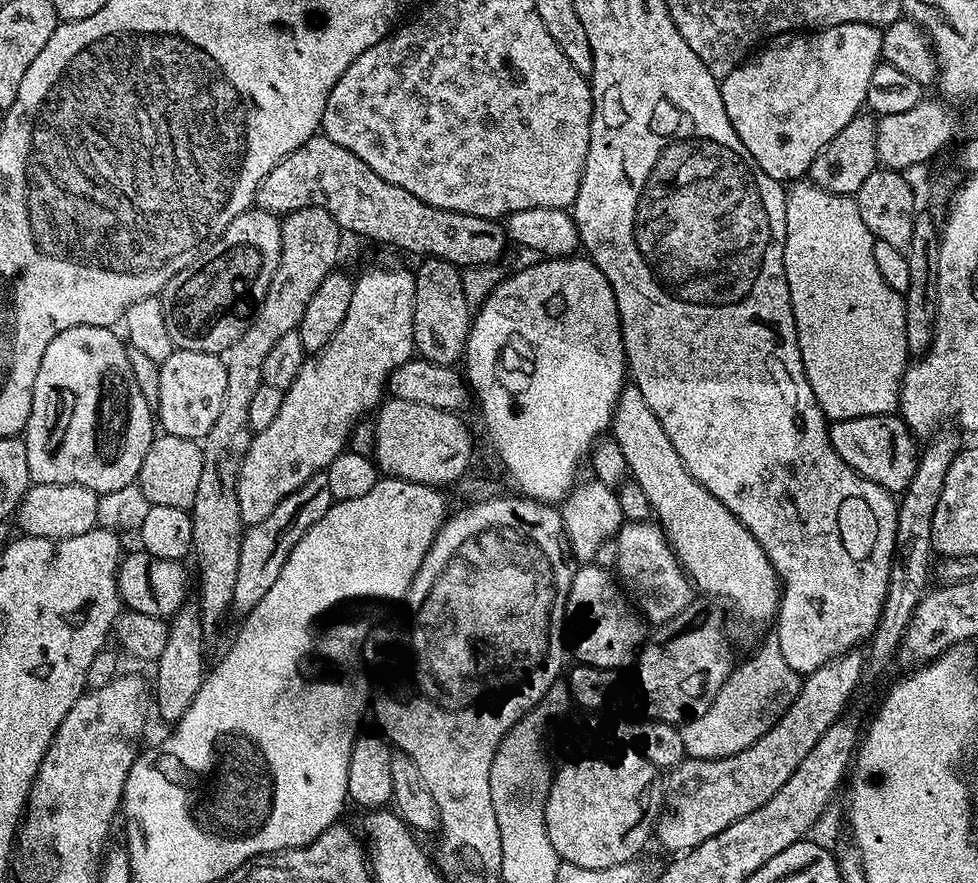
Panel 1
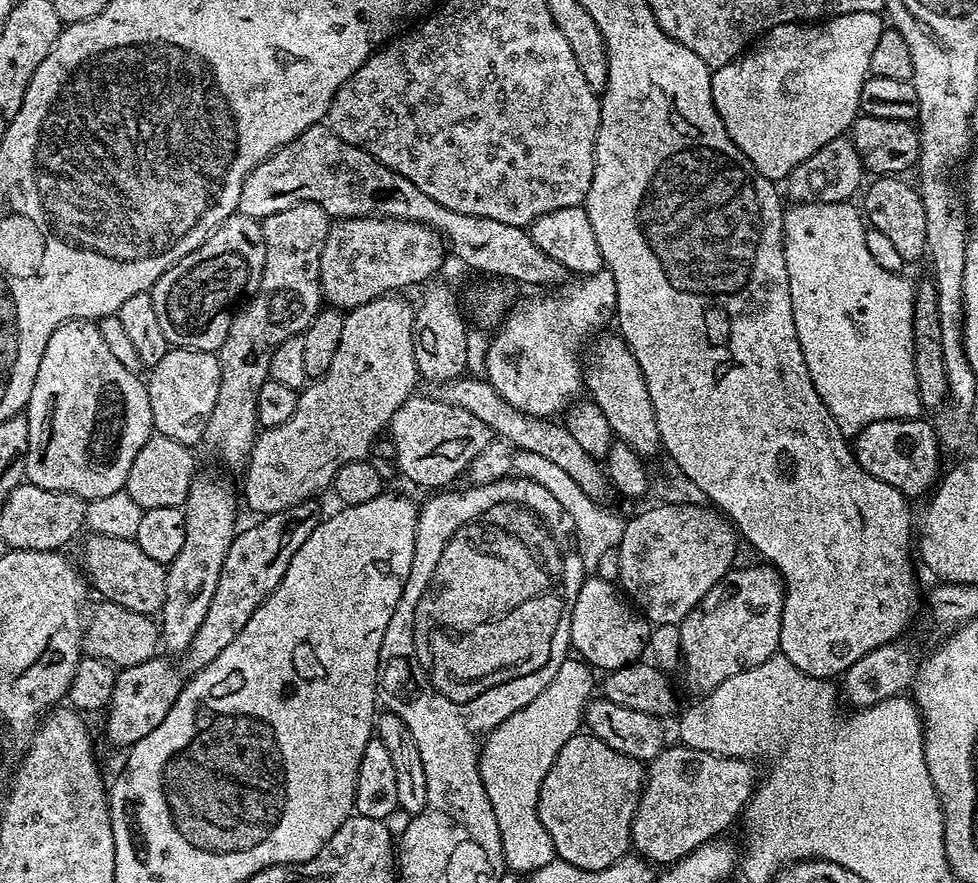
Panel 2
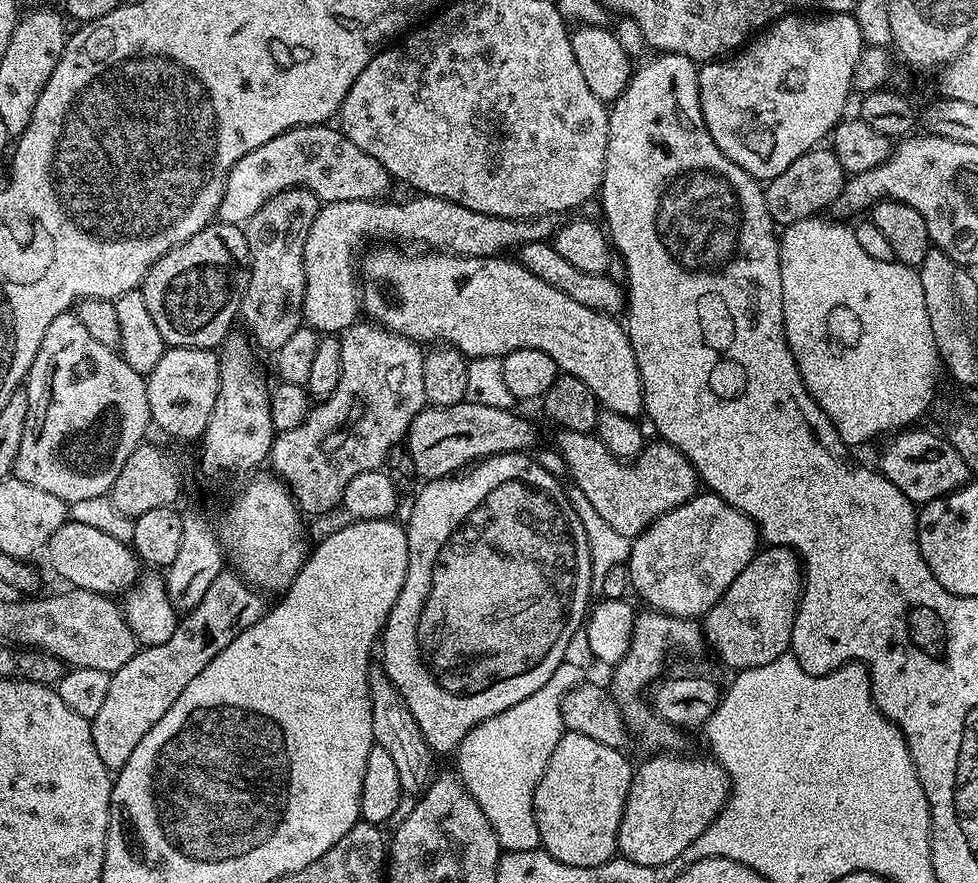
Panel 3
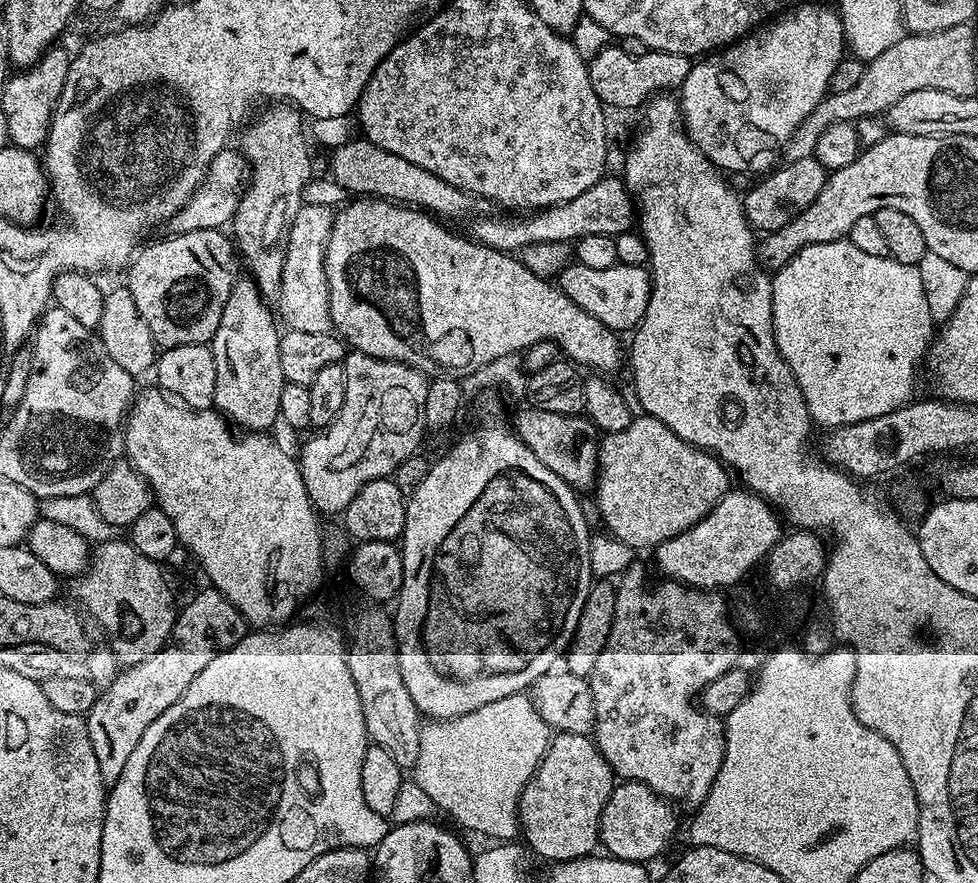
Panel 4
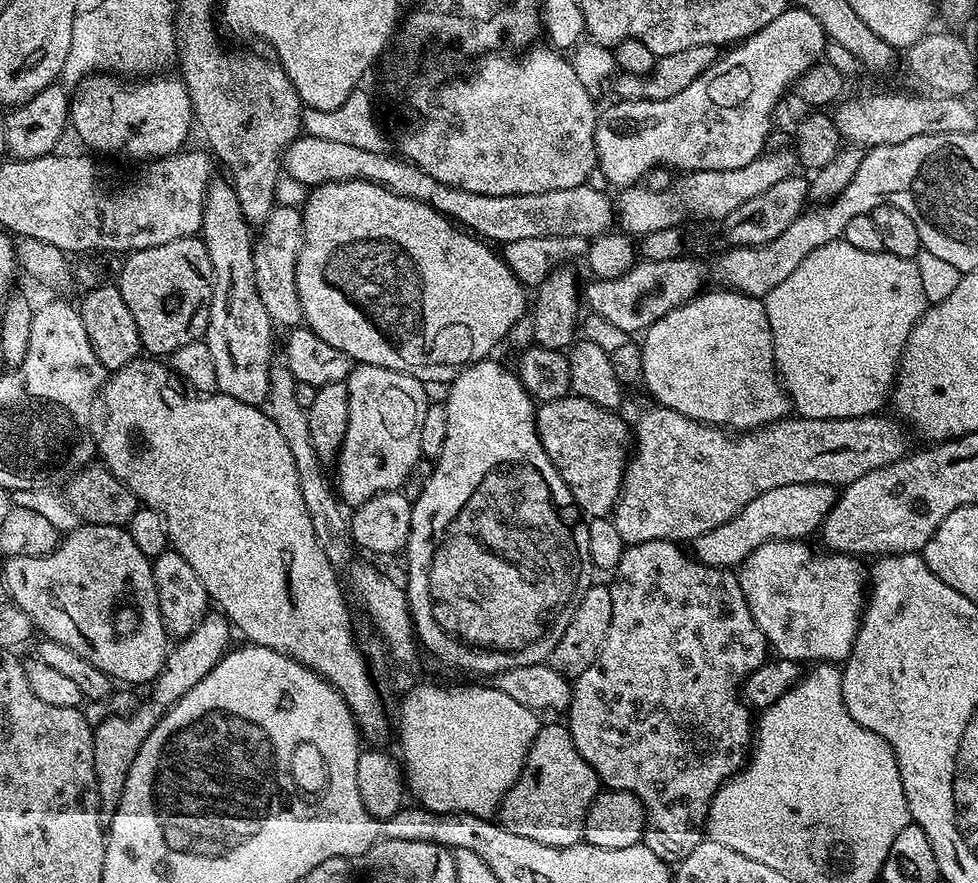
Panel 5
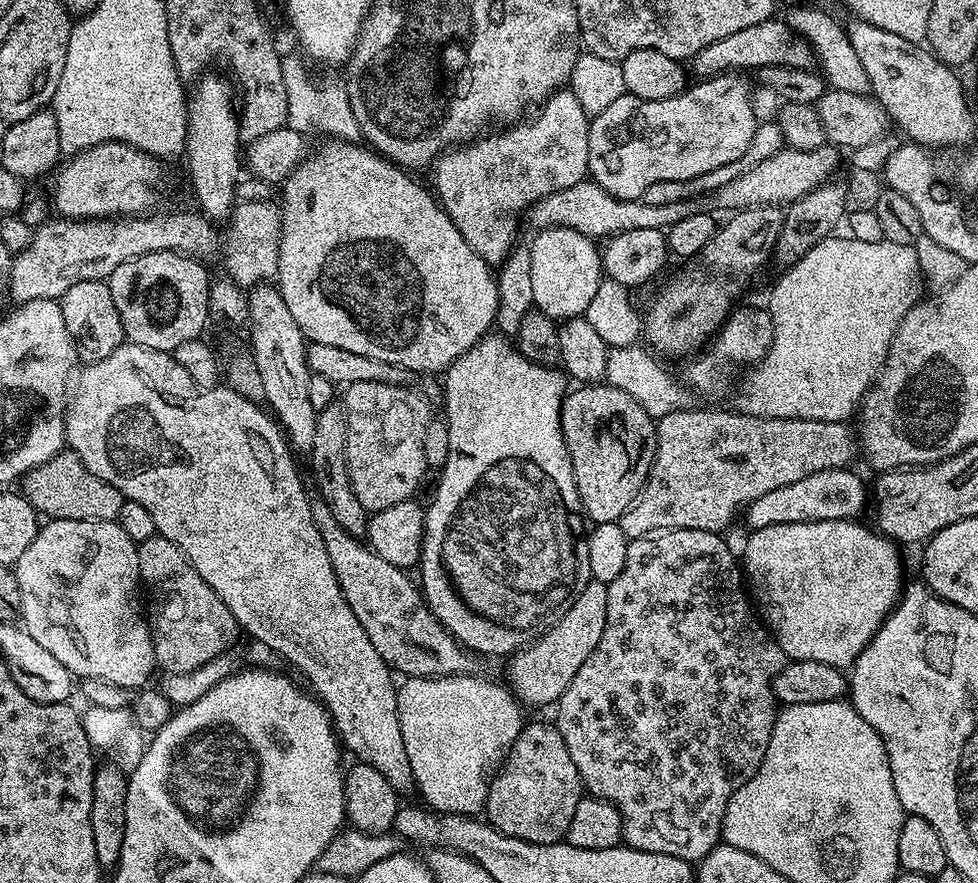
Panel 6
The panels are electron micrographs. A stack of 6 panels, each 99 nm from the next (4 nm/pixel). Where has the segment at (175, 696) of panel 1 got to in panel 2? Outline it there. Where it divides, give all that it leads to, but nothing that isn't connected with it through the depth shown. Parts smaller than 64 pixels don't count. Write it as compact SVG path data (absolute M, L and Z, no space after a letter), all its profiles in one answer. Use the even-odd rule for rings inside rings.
M197 475L192 481L186 502L182 505L184 517L186 518L186 538L182 545L182 550L178 554L178 558L171 560L166 565L166 602L161 606L158 613L158 623L160 625L160 639L163 647L169 648L170 651L176 654L182 654L190 646L190 642L194 642L194 634L198 634L198 626L202 626L202 622L206 622L206 610L210 607L210 601L214 599L214 590L218 586L218 574L222 574L222 562L226 562L226 550L230 550L230 542L236 537L238 525L236 525L236 500L238 504L238 492L231 488L224 480L215 480L212 476Z

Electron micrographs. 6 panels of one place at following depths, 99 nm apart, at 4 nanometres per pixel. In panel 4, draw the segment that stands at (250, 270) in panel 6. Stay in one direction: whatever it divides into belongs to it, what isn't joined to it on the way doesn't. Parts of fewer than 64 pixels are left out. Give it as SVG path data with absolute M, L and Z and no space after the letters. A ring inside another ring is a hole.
M305 202L300 205L298 214L292 220L292 225L290 225L286 233L282 282L278 293L278 301L280 300L278 316L283 323L284 320L288 323L287 327L291 330L307 330L310 334L322 334L332 328L332 315L330 314L330 302L328 301L328 283L326 282L326 270L324 269L324 251L328 245L328 235L332 229L333 215L333 209L328 209L324 204Z

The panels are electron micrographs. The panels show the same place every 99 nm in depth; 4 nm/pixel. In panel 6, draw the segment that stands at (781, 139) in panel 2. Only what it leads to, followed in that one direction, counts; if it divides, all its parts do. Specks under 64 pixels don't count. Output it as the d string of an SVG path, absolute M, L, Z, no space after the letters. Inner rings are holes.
M725 74L723 76L710 76L696 82L696 85L688 86L683 92L676 96L664 97L658 101L648 101L642 98L634 97L629 94L623 94L615 98L614 102L602 110L597 116L591 117L588 126L588 176L596 182L602 190L606 190L616 199L637 200L639 201L649 185L654 182L670 180L690 180L698 175L706 174L708 171L717 170L719 167L726 166L727 163L733 163L742 158L746 152L747 146L754 136L758 125L756 118L756 108L752 105L752 92L748 89L748 84L743 80L740 74Z

